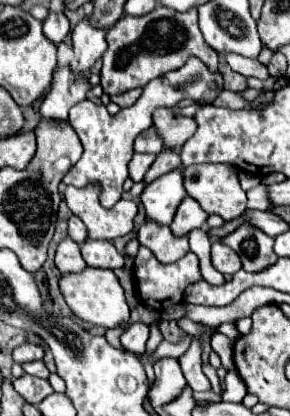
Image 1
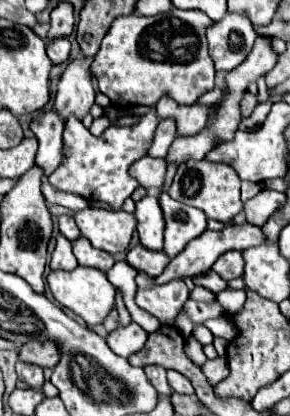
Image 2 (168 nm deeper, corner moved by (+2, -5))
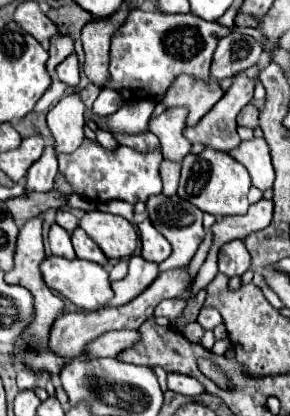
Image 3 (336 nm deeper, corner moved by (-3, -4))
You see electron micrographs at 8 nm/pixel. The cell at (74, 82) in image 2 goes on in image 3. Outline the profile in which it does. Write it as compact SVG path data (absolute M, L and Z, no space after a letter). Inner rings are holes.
M72 93L60 99L48 111L48 127L54 137L54 145L58 153L76 151L84 139L84 125L86 125L86 105L80 93Z

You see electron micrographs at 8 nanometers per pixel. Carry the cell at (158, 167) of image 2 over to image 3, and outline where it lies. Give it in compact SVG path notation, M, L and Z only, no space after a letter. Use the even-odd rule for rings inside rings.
M164 159L160 163L160 177L162 177L162 183L164 183L162 193L164 195L174 195L176 189L178 189L178 179L180 179L180 163Z

